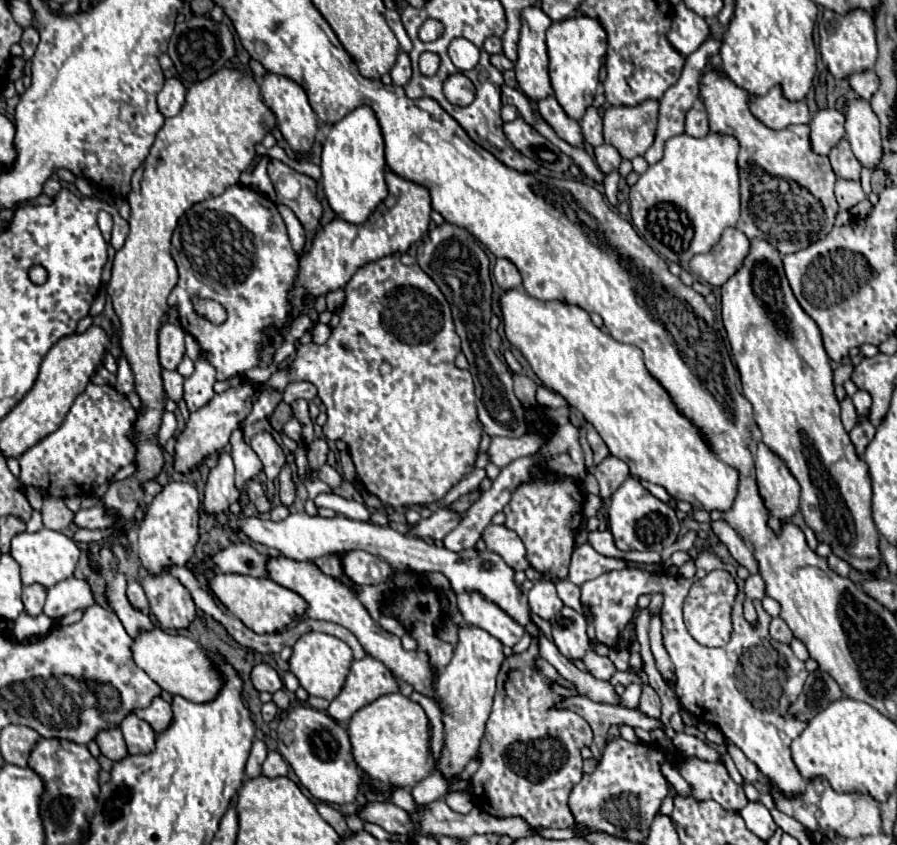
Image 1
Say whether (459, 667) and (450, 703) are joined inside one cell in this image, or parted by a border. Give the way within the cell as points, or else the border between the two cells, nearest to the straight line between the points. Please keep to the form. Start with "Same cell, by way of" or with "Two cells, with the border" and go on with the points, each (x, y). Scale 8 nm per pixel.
Same cell, by way of (454, 685)

